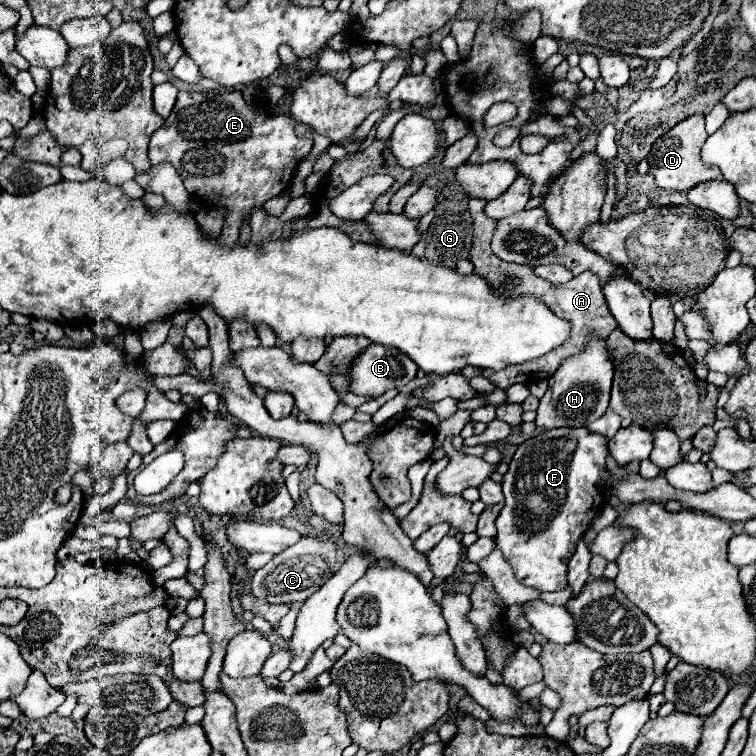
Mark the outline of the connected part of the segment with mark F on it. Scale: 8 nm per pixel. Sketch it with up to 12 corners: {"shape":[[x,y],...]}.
{"shape":[[553,429],[503,475],[497,545],[515,577],[567,587],[603,497],[609,439]]}

